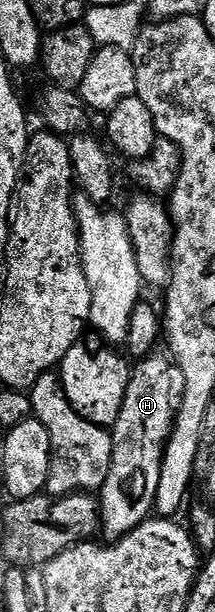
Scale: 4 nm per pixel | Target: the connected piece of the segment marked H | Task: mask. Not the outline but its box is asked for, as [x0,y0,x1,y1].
[98,352,184,542]

